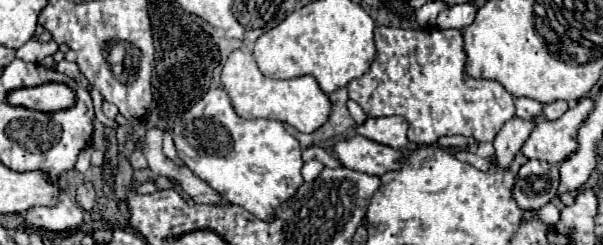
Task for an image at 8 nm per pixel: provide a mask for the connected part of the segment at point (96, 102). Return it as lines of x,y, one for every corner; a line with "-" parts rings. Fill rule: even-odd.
90,84
90,87
91,88
89,90
89,94
92,98
94,111
95,111
95,117
100,122
104,122
104,126
112,126
112,128
116,128
116,126
118,126
118,124
116,124
116,122
114,122
114,120
110,120
110,118
106,117
103,114
103,110
102,110
103,98
101,96
100,92
98,92
97,88
95,86
92,86
92,84

